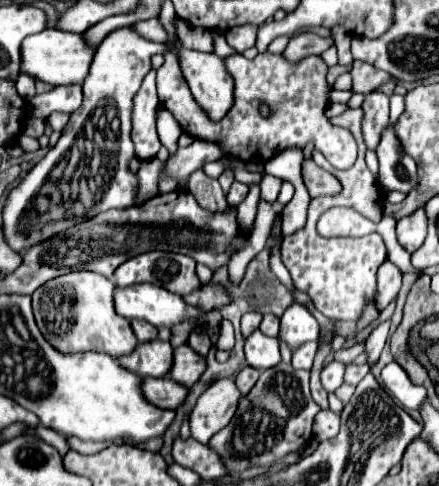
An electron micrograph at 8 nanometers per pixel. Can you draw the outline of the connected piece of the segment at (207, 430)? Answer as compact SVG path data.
M220 378L214 382L196 402L190 414L190 430L192 438L202 444L220 432L236 414L240 400L240 390L234 384L234 378Z

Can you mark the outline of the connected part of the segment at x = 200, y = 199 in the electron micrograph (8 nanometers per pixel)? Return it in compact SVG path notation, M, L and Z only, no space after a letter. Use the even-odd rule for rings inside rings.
M196 170L192 172L192 176L188 178L188 192L196 198L196 202L210 212L226 212L228 204L226 204L226 196L220 196L220 184L214 178L208 178L204 174L204 170Z

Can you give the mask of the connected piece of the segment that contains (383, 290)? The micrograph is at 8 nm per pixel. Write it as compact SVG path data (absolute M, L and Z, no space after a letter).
M386 260L378 270L378 286L376 286L376 310L382 312L396 298L402 284L402 272L390 260Z

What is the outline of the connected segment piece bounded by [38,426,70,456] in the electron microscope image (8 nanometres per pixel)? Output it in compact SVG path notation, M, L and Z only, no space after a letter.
M44 426L38 428L38 434L44 438L44 442L48 442L52 448L56 448L62 456L66 456L66 454L70 452L70 446L68 446L66 436L62 436L62 434L58 434L58 432L52 432L52 430L44 428Z

